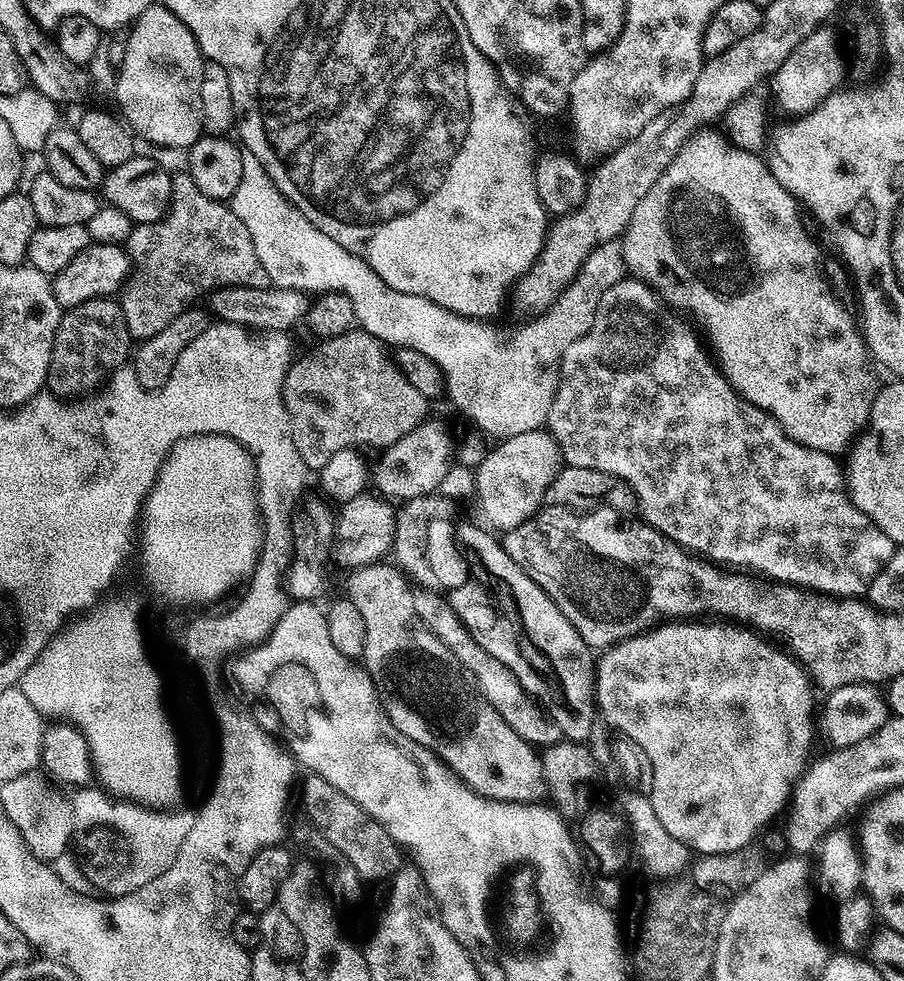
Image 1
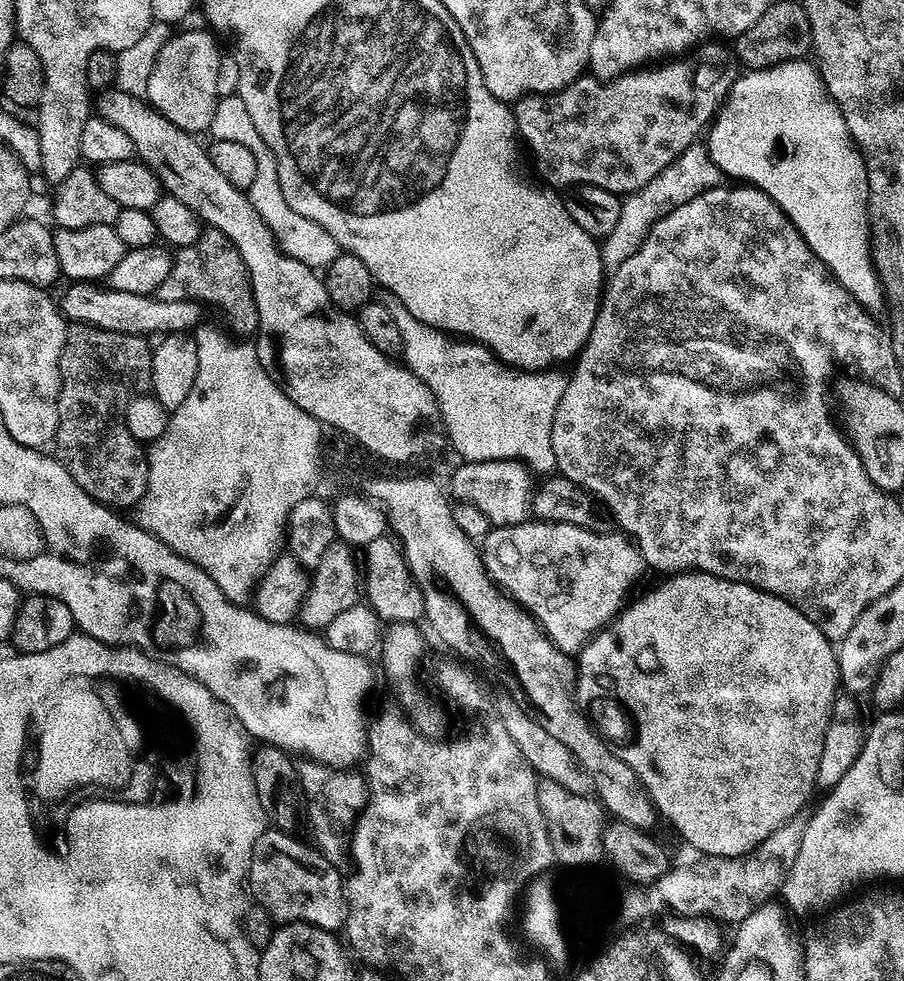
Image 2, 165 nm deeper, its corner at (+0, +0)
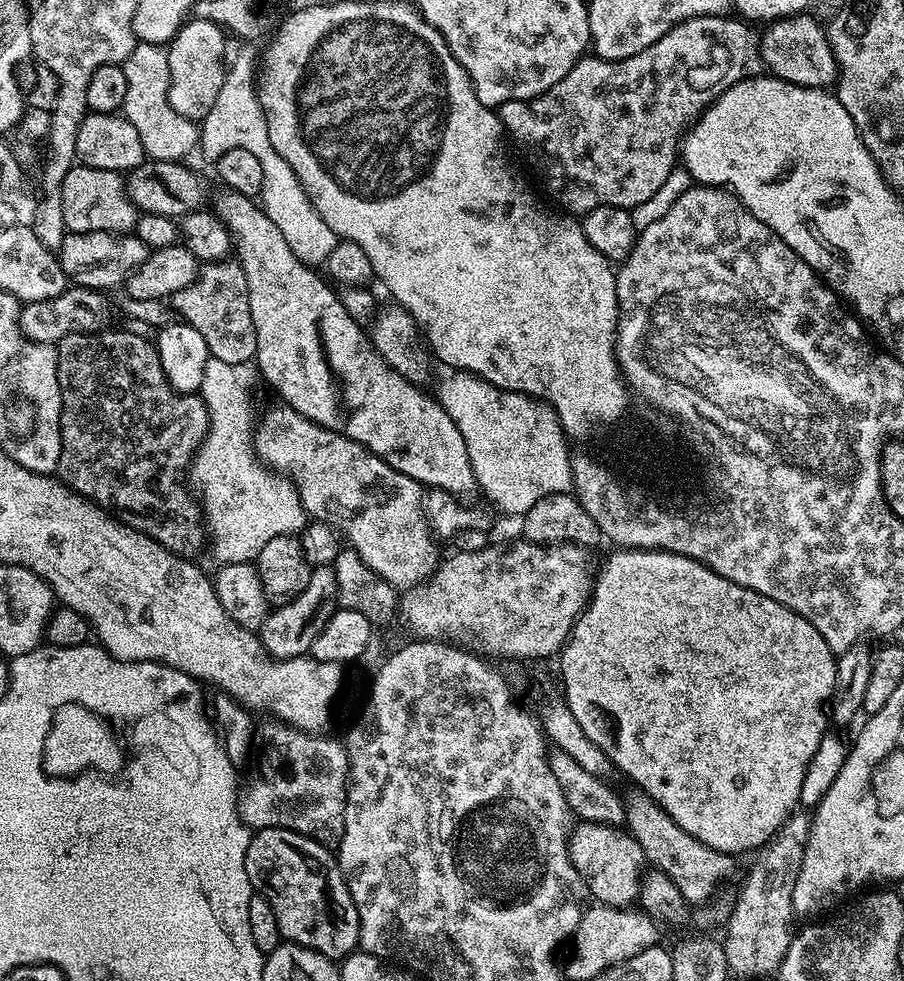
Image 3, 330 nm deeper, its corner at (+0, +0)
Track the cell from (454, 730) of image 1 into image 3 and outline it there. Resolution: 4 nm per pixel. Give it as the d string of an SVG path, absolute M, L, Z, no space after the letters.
M577 823L569 841L568 852L571 854L578 874L584 879L585 889L590 893L591 899L592 896L596 899L593 901L609 908L628 908L639 901L641 881L646 875L646 861L642 846L638 846L638 842L630 831L619 830L608 824Z

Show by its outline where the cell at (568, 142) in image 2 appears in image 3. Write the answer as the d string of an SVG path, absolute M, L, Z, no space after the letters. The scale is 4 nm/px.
M695 16L689 20L683 20L681 24L676 24L654 46L646 46L638 54L630 58L621 60L603 60L601 56L595 54L585 55L550 90L546 90L541 96L535 96L532 100L511 100L500 105L498 115L500 122L504 126L504 131L513 140L518 147L524 151L524 156L528 159L530 167L536 171L538 179L544 183L544 188L561 204L563 211L568 214L583 214L594 210L598 206L618 206L619 208L633 209L637 208L646 198L652 197L661 187L666 178L670 178L673 168L678 164L678 143L681 141L682 133L688 125L697 119L703 113L704 109L710 104L716 103L716 99L730 86L734 86L743 80L751 80L752 77L761 75L765 71L766 65L763 60L763 52L760 49L761 33L755 32L751 23L743 19L727 16Z

